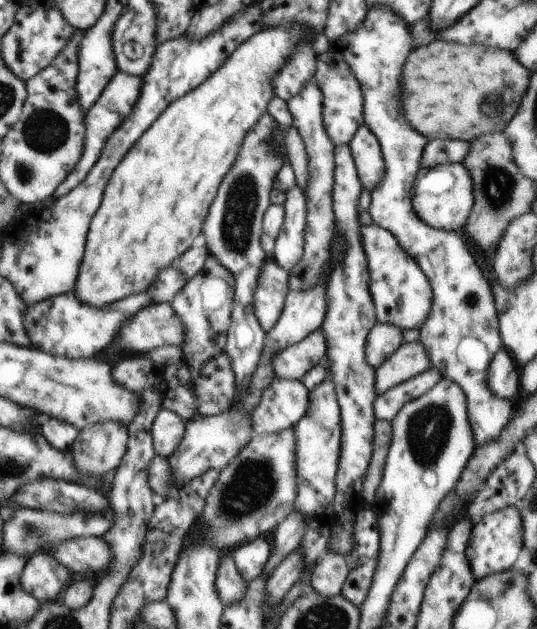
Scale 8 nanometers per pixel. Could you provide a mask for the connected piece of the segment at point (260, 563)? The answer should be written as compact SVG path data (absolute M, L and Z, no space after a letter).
M258 537L250 542L239 545L230 554L236 563L239 573L249 583L262 576L263 568L270 558L272 541L270 537Z

